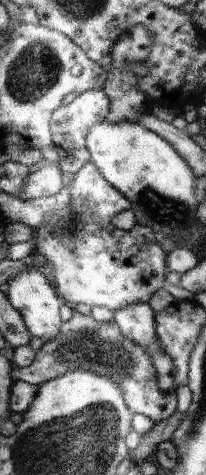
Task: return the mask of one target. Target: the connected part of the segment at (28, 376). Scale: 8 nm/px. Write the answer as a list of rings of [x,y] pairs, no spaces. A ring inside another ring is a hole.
[[[76,310],[63,324],[60,334],[35,351],[34,362],[28,368],[20,367],[16,374],[18,380],[39,387],[50,379],[78,368],[86,368],[116,381],[122,388],[125,403],[132,414],[142,413],[160,422],[176,412],[176,390],[164,392],[159,387],[151,352],[144,345],[127,337],[113,320],[98,322],[92,315],[84,315]]]

